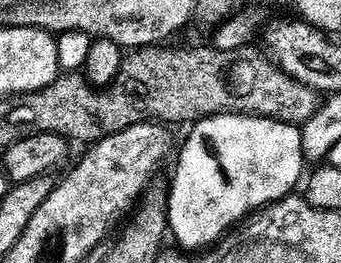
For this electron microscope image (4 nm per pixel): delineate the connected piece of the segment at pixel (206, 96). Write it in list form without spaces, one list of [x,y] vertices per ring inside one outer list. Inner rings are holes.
[[[149,44],[141,50],[137,55],[130,57],[127,62],[127,77],[123,84],[143,84],[143,88],[147,88],[147,117],[150,120],[156,120],[162,124],[174,124],[173,122],[189,122],[188,124],[196,124],[204,119],[213,118],[217,114],[244,114],[255,118],[271,118],[274,122],[285,122],[289,126],[298,128],[304,127],[312,120],[313,117],[322,109],[323,98],[316,90],[313,90],[307,84],[299,84],[299,80],[295,80],[291,76],[287,76],[287,72],[280,70],[273,62],[268,54],[257,50],[252,44],[246,44],[236,50],[219,50],[216,48],[208,48],[209,50],[160,50],[161,46],[157,44]]]

